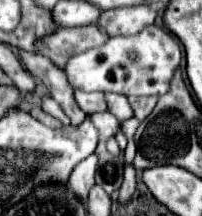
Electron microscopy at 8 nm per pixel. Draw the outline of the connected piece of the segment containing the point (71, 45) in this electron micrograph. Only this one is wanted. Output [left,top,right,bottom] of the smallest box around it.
[35,24,105,66]

